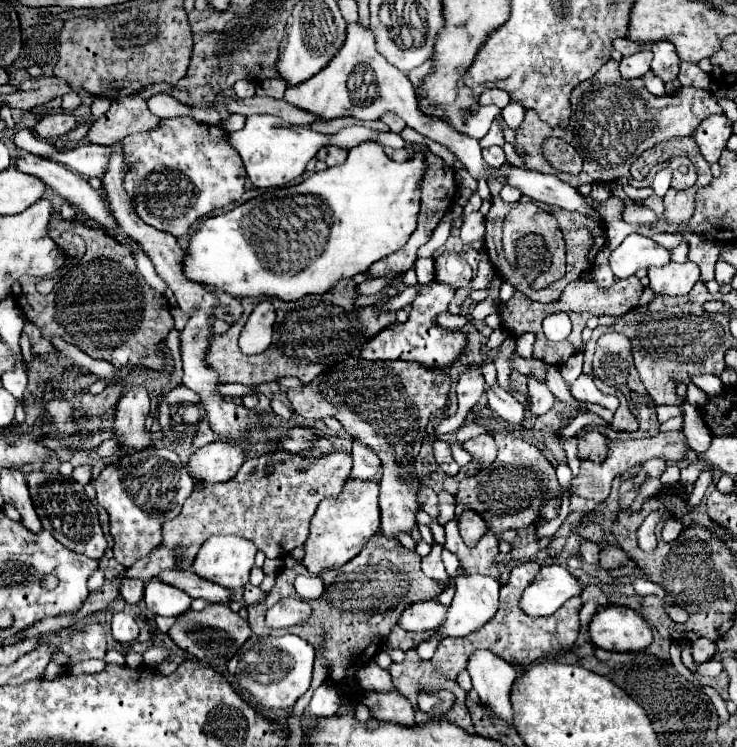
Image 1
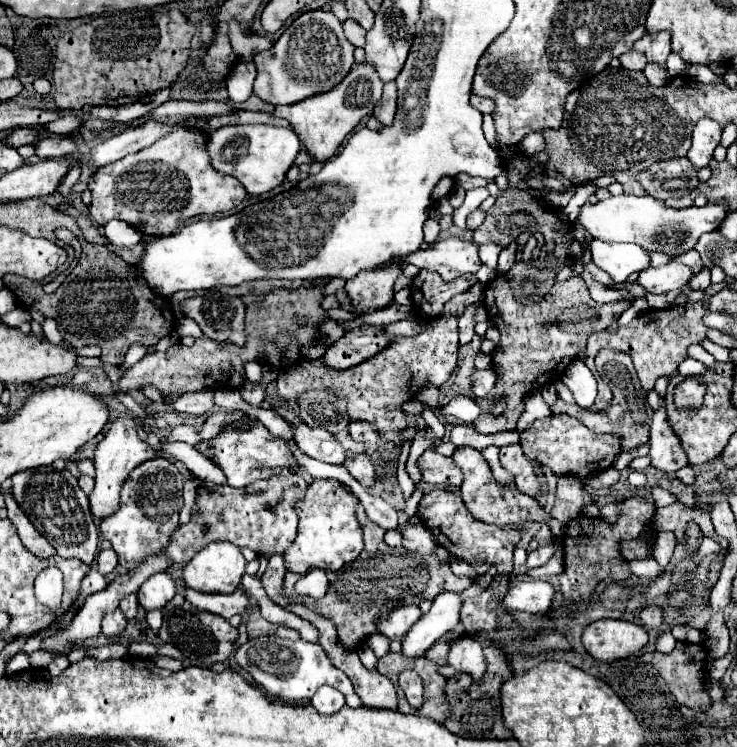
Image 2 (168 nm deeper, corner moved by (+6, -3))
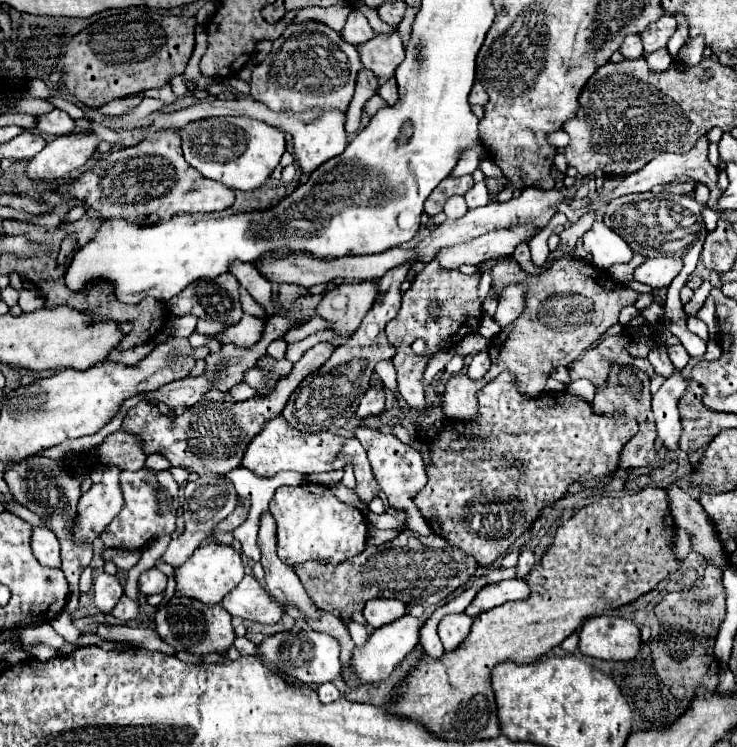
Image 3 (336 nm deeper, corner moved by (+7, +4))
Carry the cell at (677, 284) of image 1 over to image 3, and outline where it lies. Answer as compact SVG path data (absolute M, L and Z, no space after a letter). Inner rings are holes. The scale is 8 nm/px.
M674 257L646 259L640 267L636 267L634 279L652 285L654 289L662 289L672 283L672 279L680 273L680 269L682 269L682 259L674 259Z

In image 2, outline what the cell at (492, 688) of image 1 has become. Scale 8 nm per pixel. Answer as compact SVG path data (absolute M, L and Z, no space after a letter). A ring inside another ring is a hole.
M459 638L457 642L453 642L449 652L449 664L457 672L469 674L479 684L487 670L487 660L481 642L475 638Z

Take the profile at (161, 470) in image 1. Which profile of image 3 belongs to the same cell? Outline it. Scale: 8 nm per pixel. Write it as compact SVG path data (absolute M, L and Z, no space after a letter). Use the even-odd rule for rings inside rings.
M140 469L140 471L122 471L120 473L120 487L124 495L122 511L112 519L112 523L104 529L100 539L106 547L116 547L124 551L142 549L148 541L158 535L170 535L176 529L176 509L178 503L178 485L170 471L160 471L158 475Z

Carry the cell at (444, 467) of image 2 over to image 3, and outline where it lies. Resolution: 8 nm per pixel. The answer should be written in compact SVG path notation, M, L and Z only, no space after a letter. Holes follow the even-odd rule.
M366 425L356 427L354 437L364 445L364 449L368 451L368 459L372 465L372 471L376 475L376 481L380 485L380 489L386 493L390 507L394 507L396 511L404 511L406 513L406 527L420 533L420 535L430 535L430 525L426 523L426 519L420 515L418 507L414 505L414 497L416 493L426 485L426 465L422 455L412 449L410 445L402 443L398 437L390 435L390 433L382 433L378 429L370 429Z

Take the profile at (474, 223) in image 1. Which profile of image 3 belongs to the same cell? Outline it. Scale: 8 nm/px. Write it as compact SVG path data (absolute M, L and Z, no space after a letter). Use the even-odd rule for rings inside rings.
M476 183L464 199L466 199L466 203L468 203L470 209L476 209L476 207L486 205L486 203L488 203L488 189L486 189L486 183Z

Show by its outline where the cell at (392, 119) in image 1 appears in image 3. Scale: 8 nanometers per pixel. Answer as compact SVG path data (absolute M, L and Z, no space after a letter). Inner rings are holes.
M390 77L386 83L382 83L378 95L380 95L382 99L386 99L388 105L394 105L394 103L398 101L398 87L396 87L396 79Z

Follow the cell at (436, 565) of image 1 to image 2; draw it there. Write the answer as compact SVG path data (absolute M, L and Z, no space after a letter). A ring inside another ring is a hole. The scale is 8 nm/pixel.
M405 524L399 530L403 534L403 548L407 548L409 552L415 552L415 554L431 554L435 550L433 534L431 534L431 530L423 528L423 524L419 524L419 526Z

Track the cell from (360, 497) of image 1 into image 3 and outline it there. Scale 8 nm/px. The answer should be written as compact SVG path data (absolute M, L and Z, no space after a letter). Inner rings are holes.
M326 485L280 487L270 501L270 513L278 525L278 557L290 567L306 561L330 561L336 565L362 553L366 547L366 517L356 507L344 505Z

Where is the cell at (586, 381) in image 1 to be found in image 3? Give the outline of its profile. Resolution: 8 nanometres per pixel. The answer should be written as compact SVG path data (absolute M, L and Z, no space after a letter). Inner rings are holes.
M576 379L576 381L572 381L572 385L570 385L566 391L582 397L582 399L588 401L588 403L590 403L590 401L594 399L594 395L596 395L596 387L594 387L588 379Z

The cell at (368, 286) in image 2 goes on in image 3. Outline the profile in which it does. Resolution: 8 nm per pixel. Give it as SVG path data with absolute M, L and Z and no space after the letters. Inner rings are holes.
M376 281L340 285L322 297L316 307L316 315L328 321L328 329L332 329L336 335L350 337L362 323L362 317L370 311L376 295Z

